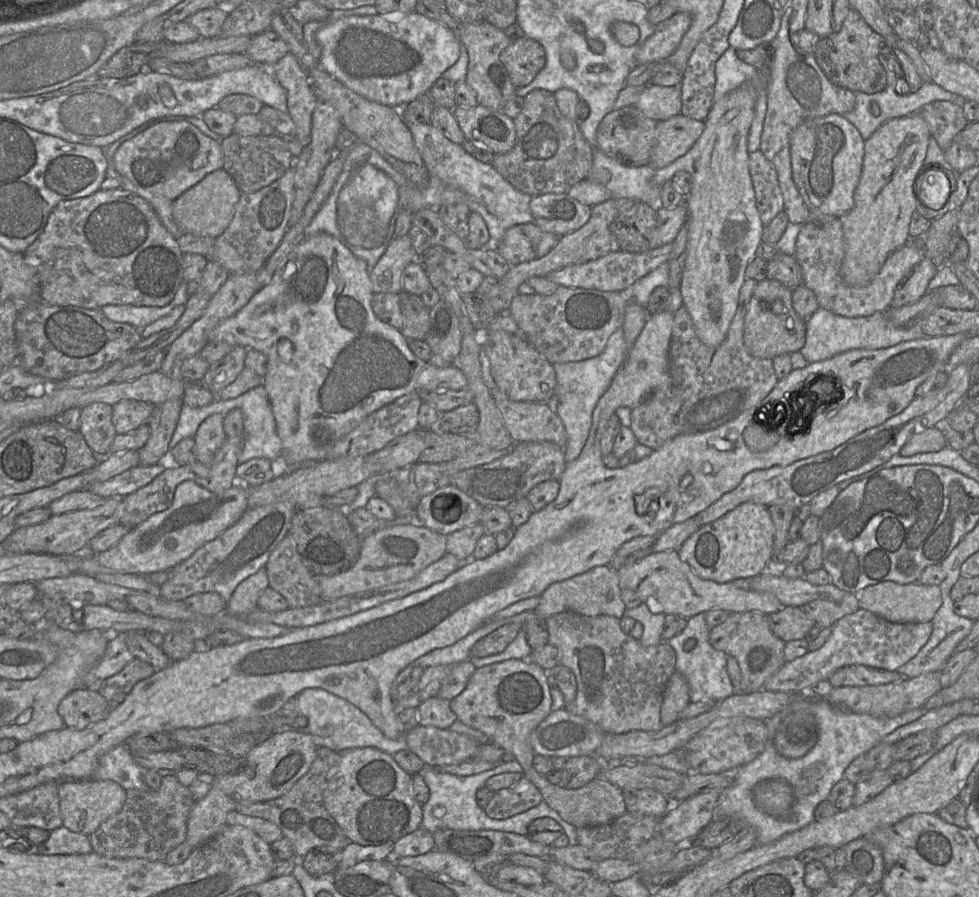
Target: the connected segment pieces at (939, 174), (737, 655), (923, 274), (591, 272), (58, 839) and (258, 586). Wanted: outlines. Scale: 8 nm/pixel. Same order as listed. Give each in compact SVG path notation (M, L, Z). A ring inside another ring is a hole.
M925 167L916 181L917 199L932 210L943 208L952 192L947 173L939 167Z
M758 611L730 613L722 624L710 630L709 641L716 650L737 660L742 681L740 692L736 693L749 694L762 690L766 680L786 662L784 659L785 642L771 631L768 615Z
M925 256L896 287L891 307L901 307L918 301L928 292L928 284L939 267Z
M673 243L664 244L644 253L629 253L622 250L614 250L598 259L552 271L546 277L558 286L619 292L631 286L662 263L668 262L672 251Z
M63 825L51 831L48 839L33 850L42 855L88 854L93 851L89 836L72 832Z
M266 566L246 578L235 589L225 611L234 617L245 617L257 608L261 593L269 587Z

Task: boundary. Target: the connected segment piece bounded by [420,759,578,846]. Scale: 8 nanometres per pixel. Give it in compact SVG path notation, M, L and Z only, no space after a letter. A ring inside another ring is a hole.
M514 759L508 763L497 765L495 768L483 771L479 774L470 776L457 776L454 774L439 771L433 767L425 767L420 774L422 775L426 785L430 790L428 801L422 805L422 821L421 827L431 833L441 829L453 830L497 830L504 832L512 832L519 835L527 836L529 825L539 818L551 818L555 820L563 829L563 833L569 839L569 845L578 845L576 828L565 821L557 811L552 809L546 802L542 801L536 807L533 807L525 812L512 816L504 820L496 820L490 818L485 809L479 806L476 801L476 792L485 787L486 781L491 777L503 773L516 772L523 774L523 768L520 763Z

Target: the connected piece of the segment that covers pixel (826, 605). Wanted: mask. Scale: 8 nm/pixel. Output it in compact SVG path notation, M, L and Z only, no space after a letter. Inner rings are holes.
M847 592L839 601L813 600L801 607L803 611L821 628L833 625L845 615L857 611L859 601L855 593Z

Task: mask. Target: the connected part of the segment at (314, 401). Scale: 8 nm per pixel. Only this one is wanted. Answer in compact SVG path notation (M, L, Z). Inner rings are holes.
M317 233L305 237L273 274L271 281L266 286L260 287L243 308L219 323L209 335L208 342L224 341L232 345L243 346L247 350L258 350L266 355L267 369L263 384L271 403L276 431L282 441L281 457L284 459L288 470L294 470L307 463L325 460L332 447L357 427L368 415L405 394L417 392L420 374L430 365L434 365L431 361L423 361L415 356L409 348L409 340L403 336L401 331L382 322L374 314L371 306L373 295L373 286L365 261L354 256L337 238L326 233ZM293 265L295 265L295 271L285 281L282 275Z

